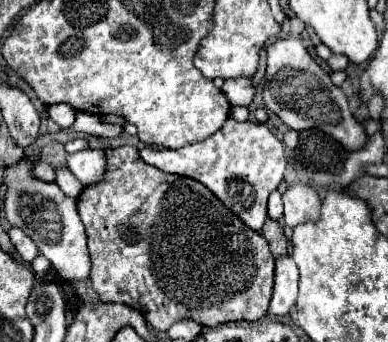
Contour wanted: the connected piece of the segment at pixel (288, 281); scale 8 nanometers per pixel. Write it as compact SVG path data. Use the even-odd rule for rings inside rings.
M291 256L279 258L275 262L275 288L273 288L273 298L269 306L269 314L285 316L297 302L297 266Z

